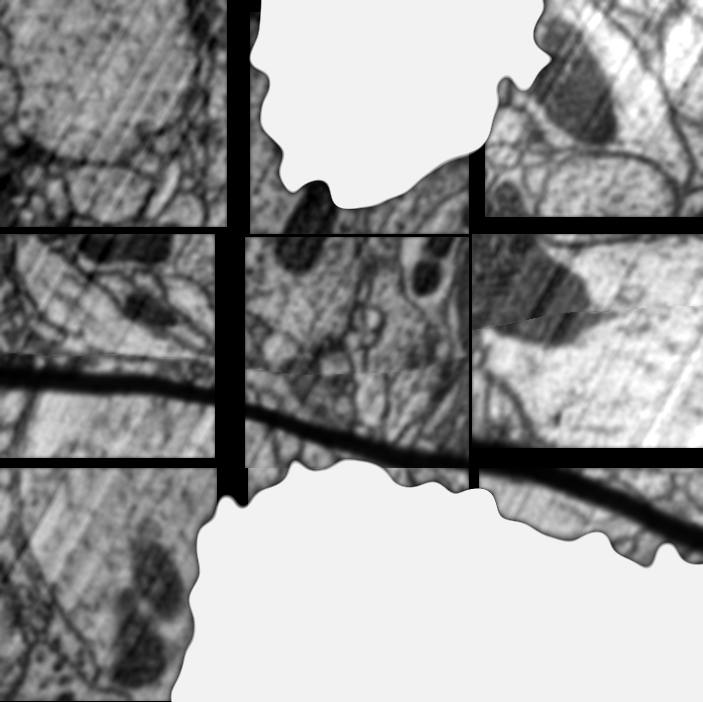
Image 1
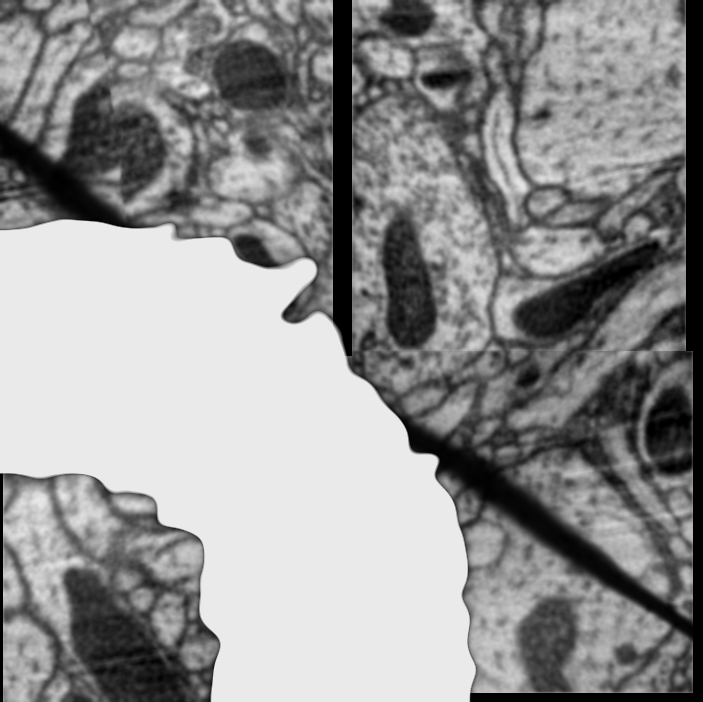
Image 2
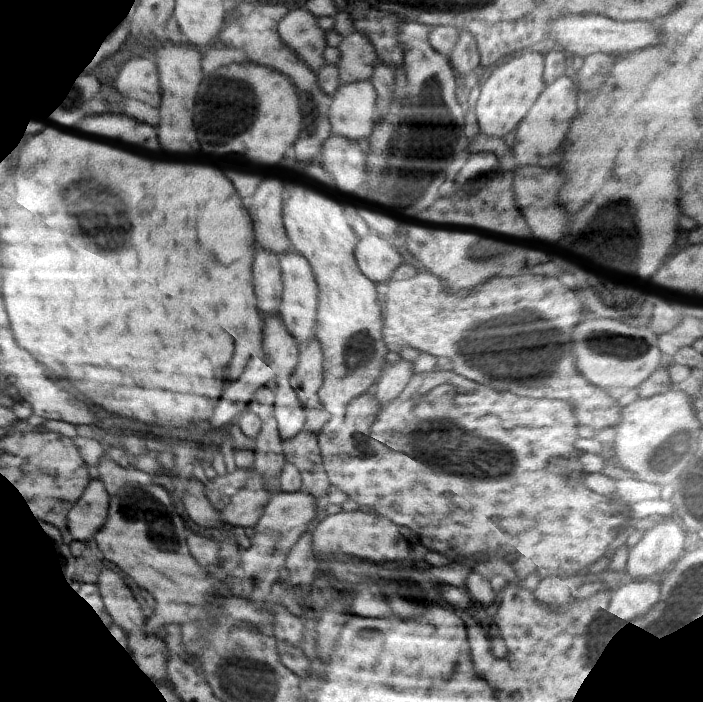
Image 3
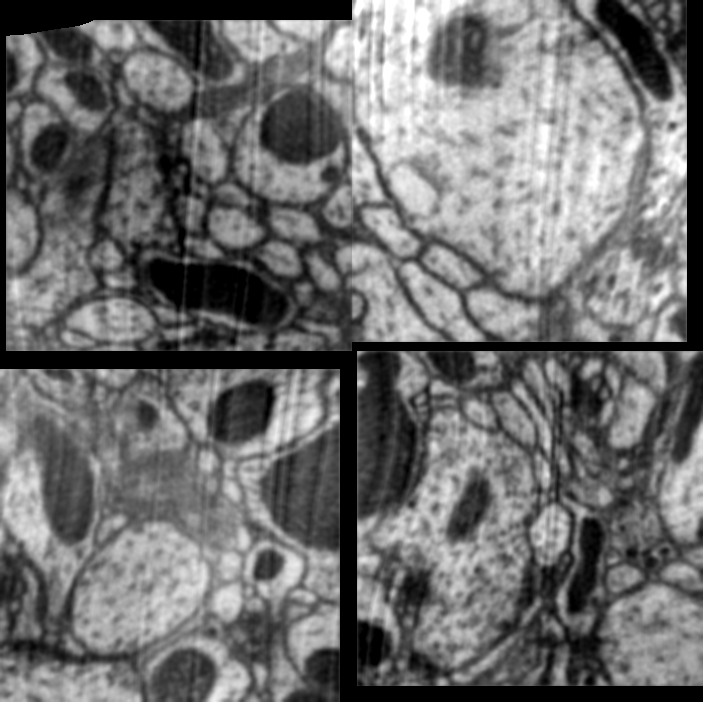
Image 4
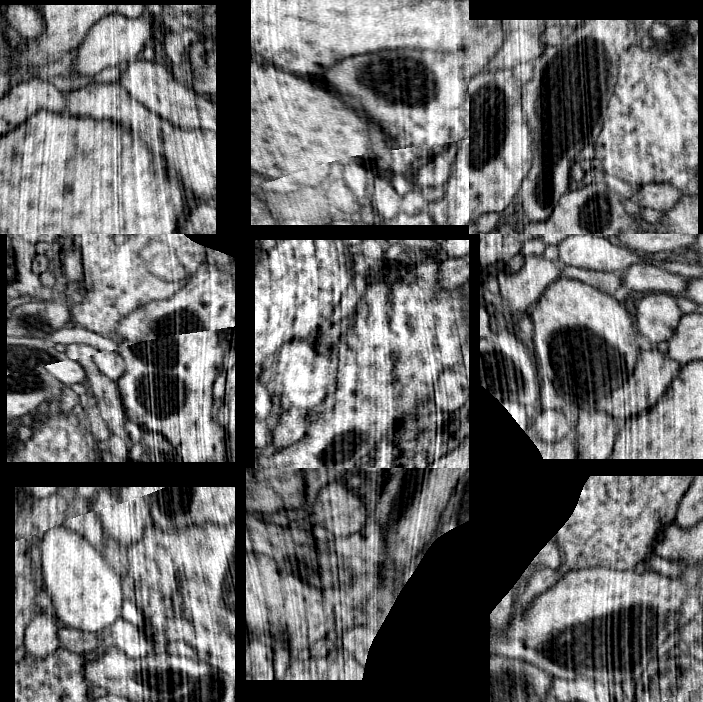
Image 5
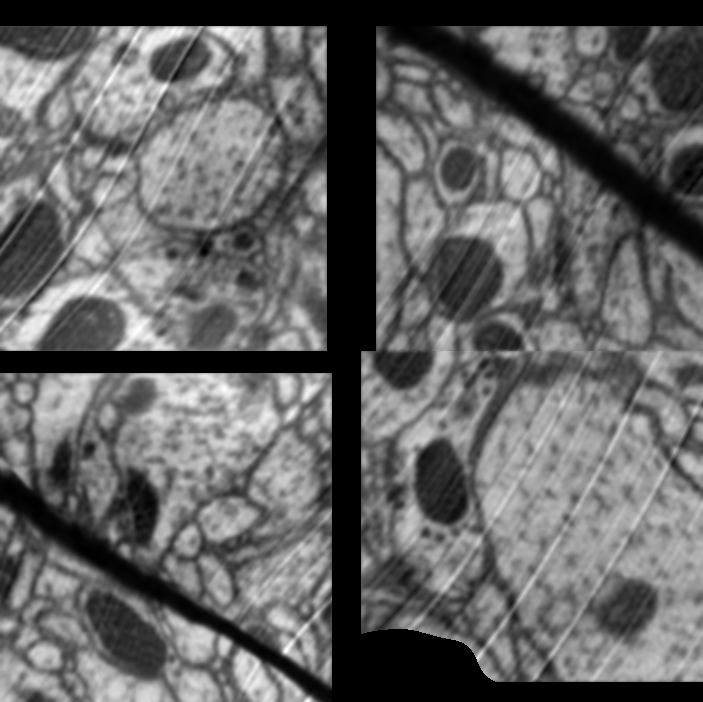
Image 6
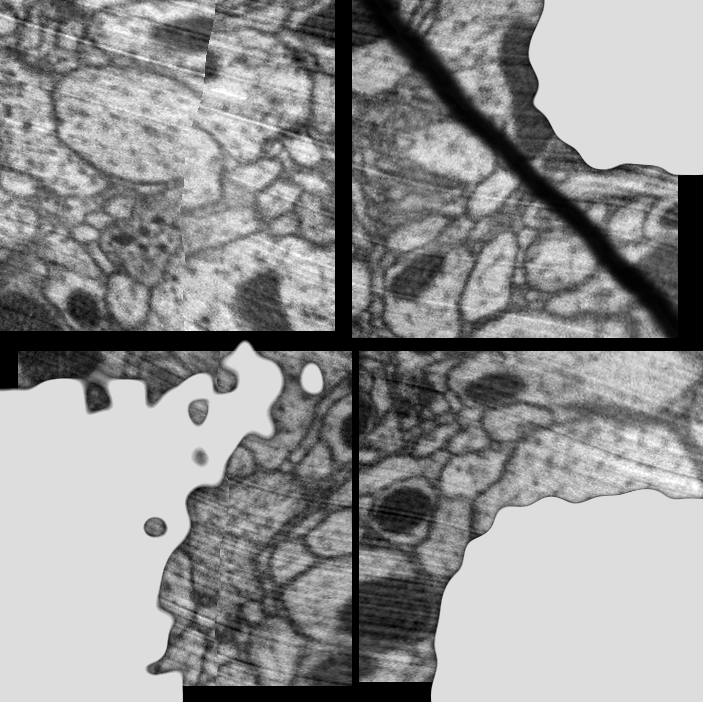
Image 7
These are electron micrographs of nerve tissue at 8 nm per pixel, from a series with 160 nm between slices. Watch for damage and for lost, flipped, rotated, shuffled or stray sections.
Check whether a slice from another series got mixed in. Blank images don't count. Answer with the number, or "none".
none

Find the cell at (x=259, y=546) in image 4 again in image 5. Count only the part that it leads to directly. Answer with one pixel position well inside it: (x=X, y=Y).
(x=386, y=201)

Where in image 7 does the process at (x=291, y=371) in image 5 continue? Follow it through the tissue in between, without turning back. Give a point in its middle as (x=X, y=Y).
(x=466, y=156)

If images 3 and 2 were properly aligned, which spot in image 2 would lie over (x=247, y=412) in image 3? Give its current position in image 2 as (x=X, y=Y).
(x=503, y=443)

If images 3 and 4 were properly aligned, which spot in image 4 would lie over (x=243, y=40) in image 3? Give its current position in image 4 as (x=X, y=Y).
(x=245, y=99)

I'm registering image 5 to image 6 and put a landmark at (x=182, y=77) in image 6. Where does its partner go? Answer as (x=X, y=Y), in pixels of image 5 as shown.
(x=391, y=98)

